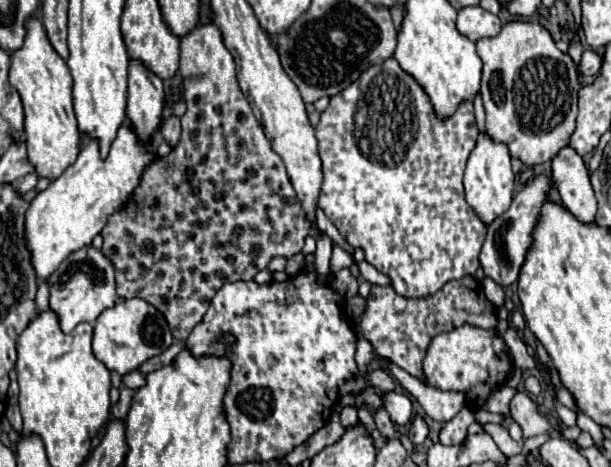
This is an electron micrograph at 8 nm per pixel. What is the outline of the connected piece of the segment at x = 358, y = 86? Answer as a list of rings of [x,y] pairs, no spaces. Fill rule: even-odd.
[[[388,58],[384,64],[364,70],[356,82],[330,98],[316,126],[316,138],[324,172],[320,208],[348,244],[362,248],[366,260],[392,280],[396,294],[426,298],[446,282],[478,270],[484,228],[466,204],[462,186],[464,166],[478,138],[472,102],[460,104],[452,118],[438,120],[422,86],[394,58]]]

